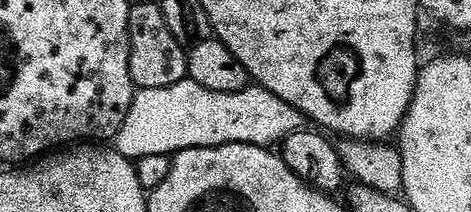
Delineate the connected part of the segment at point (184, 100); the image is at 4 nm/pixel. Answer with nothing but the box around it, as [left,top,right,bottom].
[113,79,305,163]

